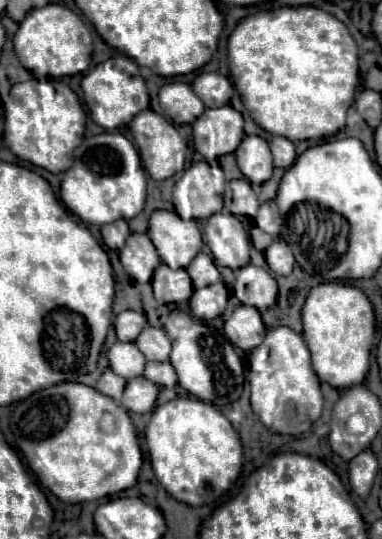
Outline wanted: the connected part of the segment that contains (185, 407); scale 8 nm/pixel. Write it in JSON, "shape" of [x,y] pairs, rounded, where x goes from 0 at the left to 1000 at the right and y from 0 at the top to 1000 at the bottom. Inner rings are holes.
{"shape":[[[469,737],[411,751],[380,796],[395,863],[432,911],[500,941],[552,937],[620,892],[636,866],[636,829],[610,788],[552,748]]]}

